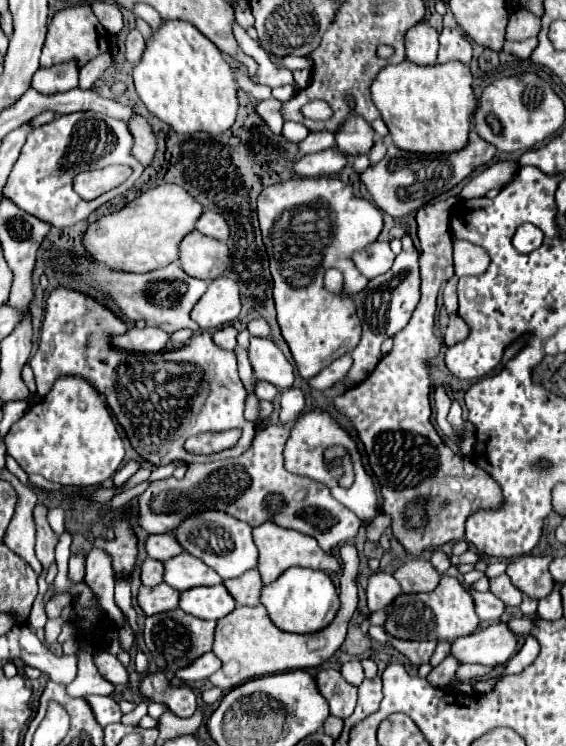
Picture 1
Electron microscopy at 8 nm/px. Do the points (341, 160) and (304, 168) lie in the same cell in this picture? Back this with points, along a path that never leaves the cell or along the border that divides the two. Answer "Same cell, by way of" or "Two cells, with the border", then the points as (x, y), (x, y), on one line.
Same cell, by way of (316, 166)

